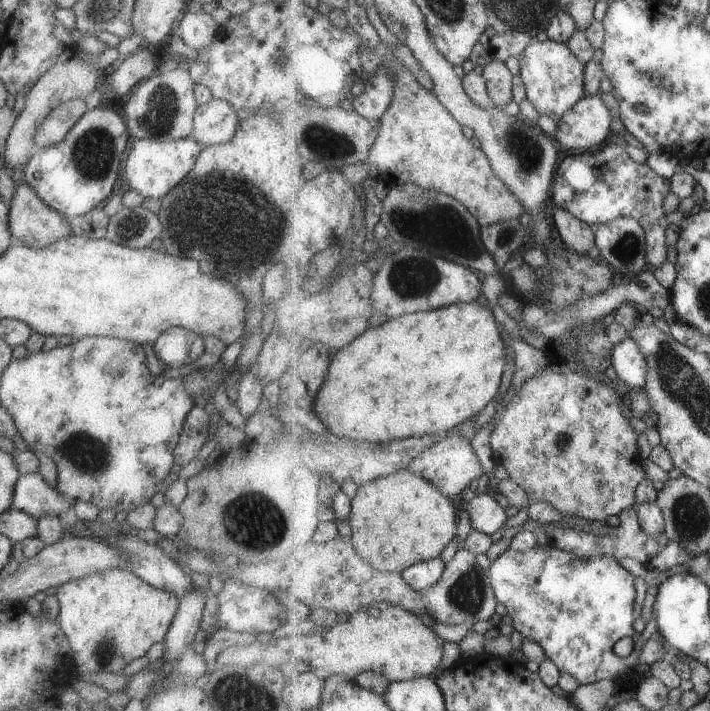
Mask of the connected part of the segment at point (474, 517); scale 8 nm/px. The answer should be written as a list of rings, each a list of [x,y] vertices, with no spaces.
[[[490,492],[483,495],[476,495],[468,504],[469,518],[472,528],[484,531],[492,536],[500,528],[506,527],[508,512],[506,508],[490,495]]]

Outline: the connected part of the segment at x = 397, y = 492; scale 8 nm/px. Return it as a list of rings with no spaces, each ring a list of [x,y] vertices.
[[[408,466],[382,478],[382,484],[380,480],[372,480],[368,486],[360,487],[351,518],[356,534],[354,544],[357,551],[378,570],[403,573],[416,563],[442,556],[456,538],[458,516],[454,499],[446,496],[431,480],[412,472]]]

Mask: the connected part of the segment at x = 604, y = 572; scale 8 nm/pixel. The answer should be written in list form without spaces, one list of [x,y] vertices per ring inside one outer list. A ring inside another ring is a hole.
[[[549,542],[547,545],[536,546],[528,549],[526,552],[514,551],[512,548],[508,548],[505,553],[502,553],[491,567],[491,577],[493,580],[493,585],[495,591],[497,592],[497,597],[499,601],[506,606],[508,613],[514,619],[512,624],[518,632],[520,632],[524,638],[532,639],[533,641],[539,642],[547,655],[552,659],[559,667],[562,672],[566,674],[573,674],[574,677],[578,678],[582,685],[589,685],[598,681],[603,681],[604,679],[612,679],[619,681],[618,684],[620,688],[624,689],[637,689],[640,686],[642,680],[648,678],[644,674],[638,672],[638,668],[642,666],[640,662],[640,656],[642,656],[642,650],[646,644],[640,643],[642,641],[642,633],[638,634],[636,628],[634,628],[634,622],[636,622],[636,596],[638,596],[638,590],[636,590],[636,578],[637,576],[629,572],[620,564],[616,557],[608,555],[598,555],[597,557],[577,557],[574,553],[568,552],[567,550],[562,550],[560,547],[555,546],[553,543]],[[622,638],[632,638],[634,640],[634,650],[629,657],[622,657],[616,654],[616,644],[622,640]]]

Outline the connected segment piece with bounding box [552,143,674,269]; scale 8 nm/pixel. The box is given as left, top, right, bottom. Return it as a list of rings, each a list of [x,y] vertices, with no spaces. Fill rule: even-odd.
[[[607,143],[603,149],[596,151],[573,152],[566,157],[557,168],[555,174],[552,199],[556,207],[569,210],[580,220],[586,221],[593,227],[600,227],[618,217],[629,216],[637,218],[647,230],[647,251],[650,267],[660,268],[666,260],[669,260],[668,250],[668,209],[665,200],[673,196],[673,180],[660,176],[652,166],[647,163],[638,164],[626,147]]]

